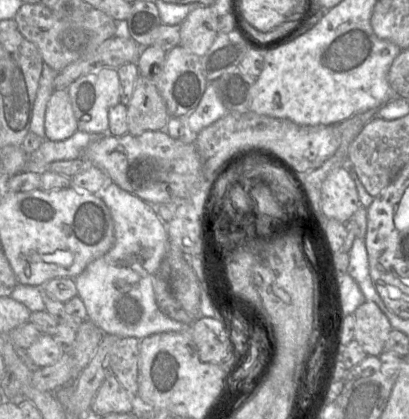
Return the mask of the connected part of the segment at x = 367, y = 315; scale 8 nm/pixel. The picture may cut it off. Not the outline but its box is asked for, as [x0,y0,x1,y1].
[353,301,392,356]

